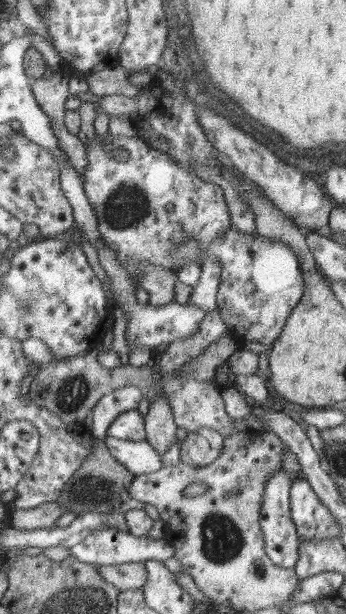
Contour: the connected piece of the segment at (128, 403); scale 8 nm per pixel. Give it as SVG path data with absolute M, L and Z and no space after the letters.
M134 385L116 388L113 393L102 397L92 409L90 429L93 435L105 439L111 424L122 414L137 410L143 397L144 392Z

